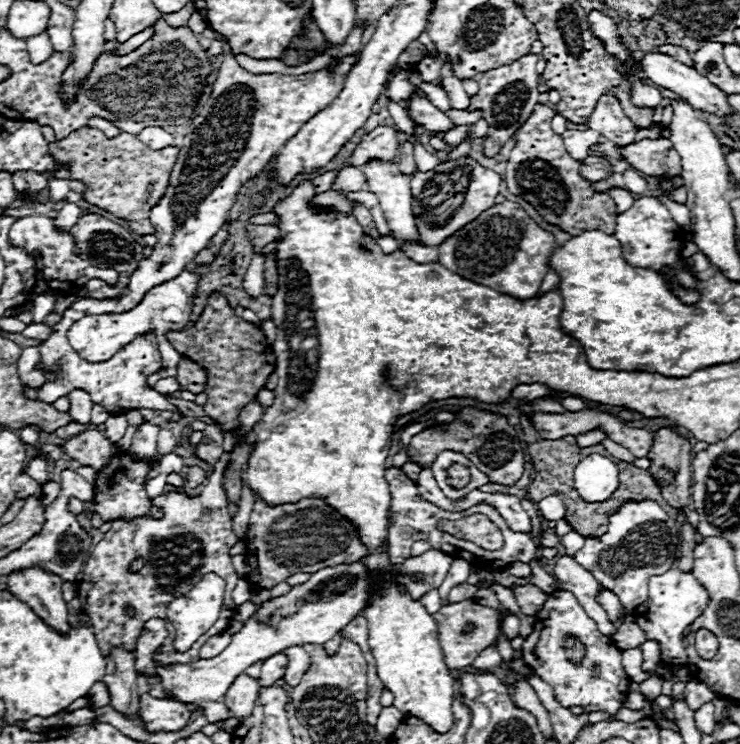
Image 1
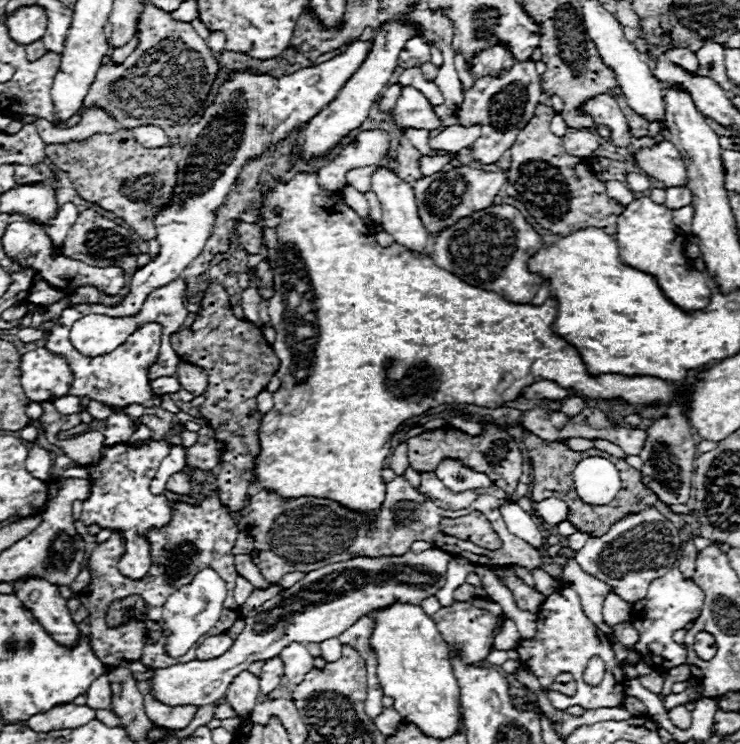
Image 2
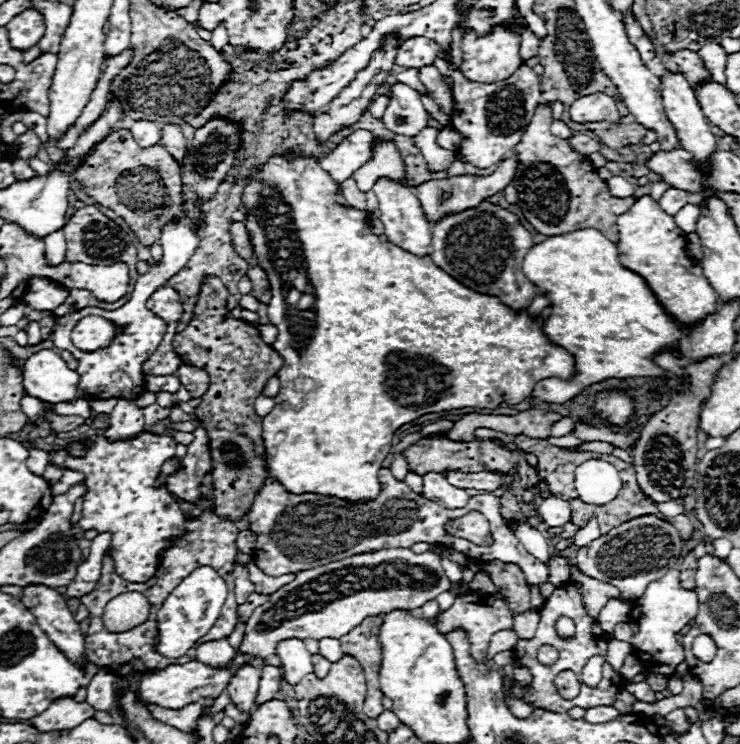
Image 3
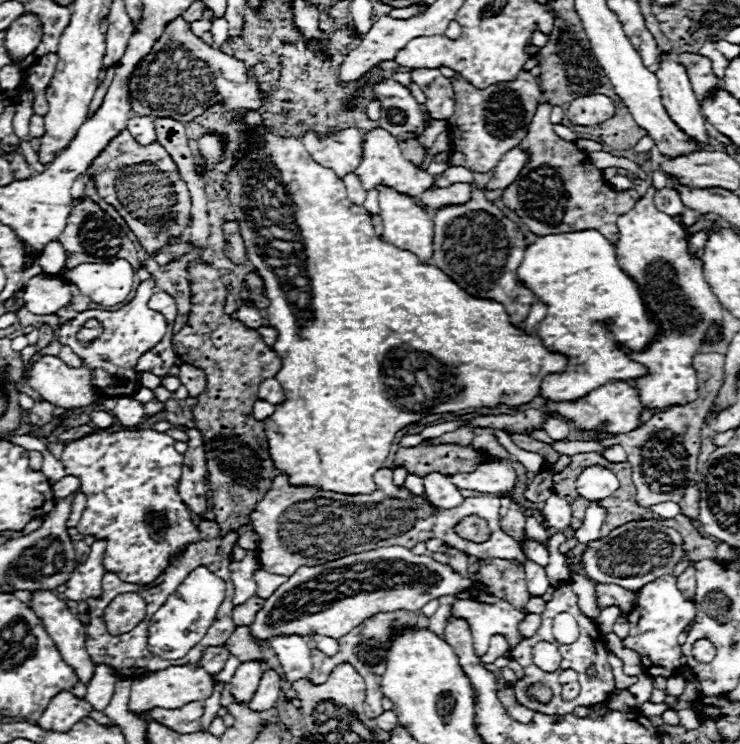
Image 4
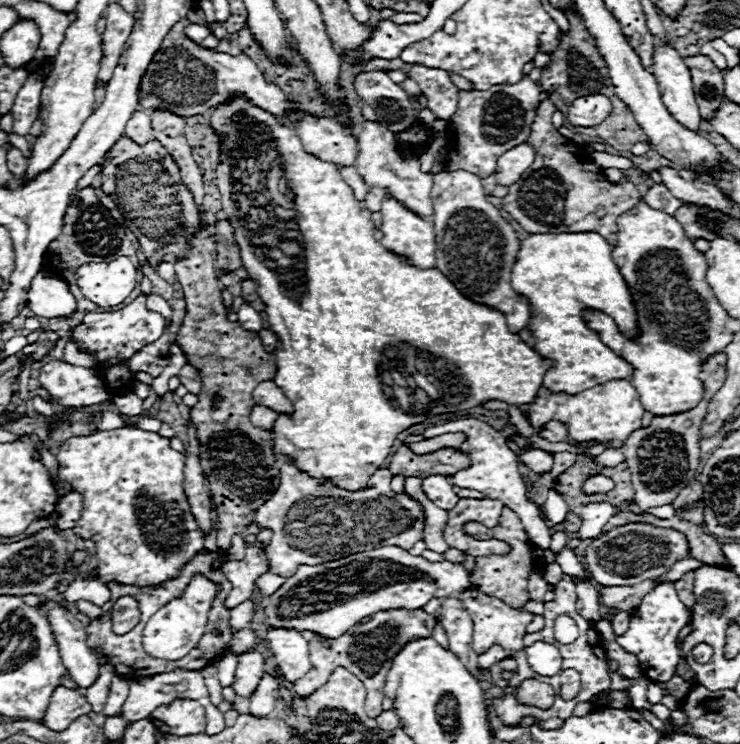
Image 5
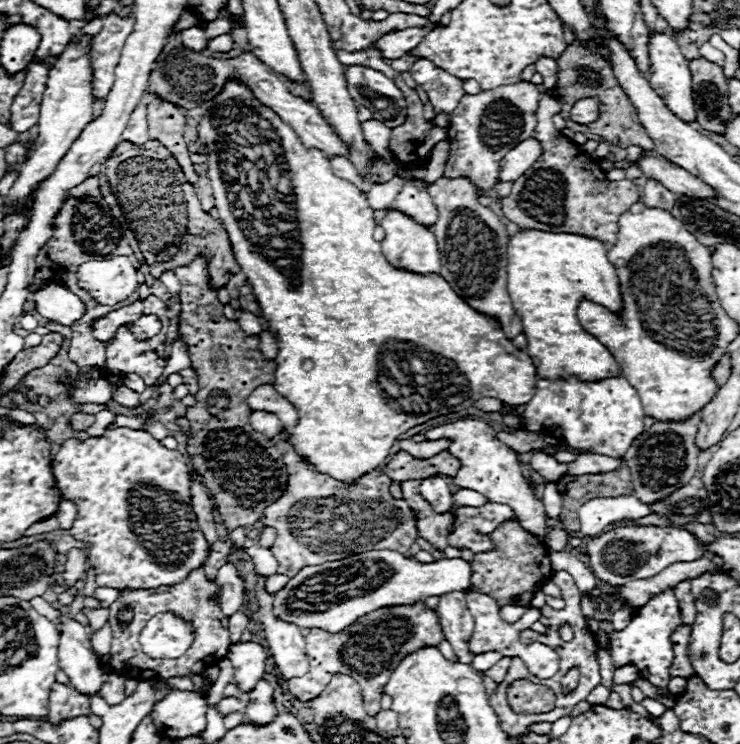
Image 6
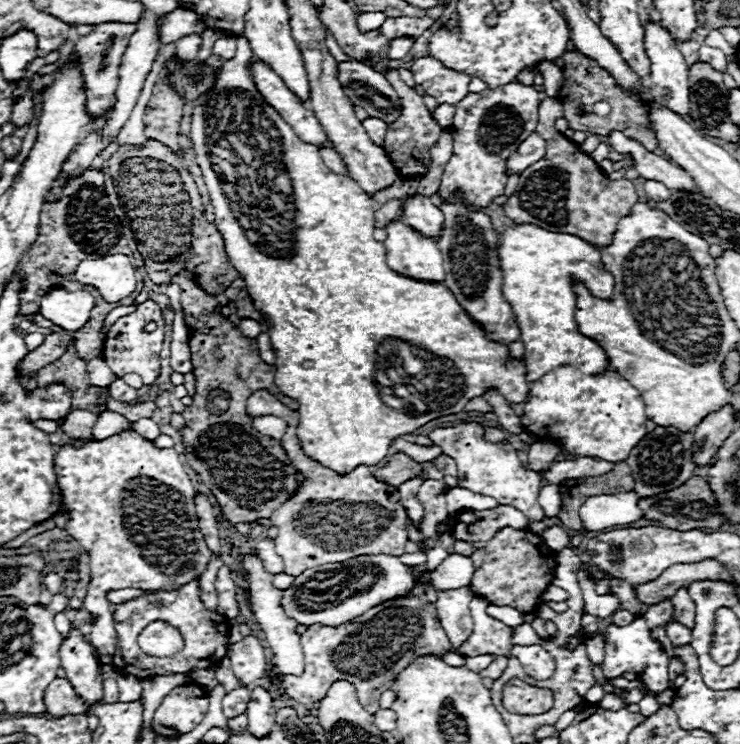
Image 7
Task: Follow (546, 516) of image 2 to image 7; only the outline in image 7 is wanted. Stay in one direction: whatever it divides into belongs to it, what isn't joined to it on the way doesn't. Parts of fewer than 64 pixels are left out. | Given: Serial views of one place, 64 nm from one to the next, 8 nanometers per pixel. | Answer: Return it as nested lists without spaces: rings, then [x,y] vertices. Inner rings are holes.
[[[546,484],[546,486],[542,486],[540,492],[538,492],[538,504],[542,504],[544,516],[548,516],[548,518],[558,516],[560,506],[562,506],[560,488],[554,486],[554,484]]]

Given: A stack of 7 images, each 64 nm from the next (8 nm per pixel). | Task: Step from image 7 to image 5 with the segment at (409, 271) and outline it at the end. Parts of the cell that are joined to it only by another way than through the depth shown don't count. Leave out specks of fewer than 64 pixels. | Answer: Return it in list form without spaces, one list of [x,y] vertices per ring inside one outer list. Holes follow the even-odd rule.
[[[386,198],[382,204],[382,246],[390,248],[394,254],[406,256],[412,266],[416,268],[436,268],[436,240],[434,240],[434,226],[432,222],[416,216],[414,212],[400,206],[394,198]]]

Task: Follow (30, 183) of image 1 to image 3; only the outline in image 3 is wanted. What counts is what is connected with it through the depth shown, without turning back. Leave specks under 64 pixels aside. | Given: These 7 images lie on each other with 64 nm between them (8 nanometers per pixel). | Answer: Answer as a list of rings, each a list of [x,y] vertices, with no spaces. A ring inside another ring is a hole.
[[[12,160],[12,168],[14,168],[16,180],[30,180],[36,176],[36,172],[28,166],[26,160]]]

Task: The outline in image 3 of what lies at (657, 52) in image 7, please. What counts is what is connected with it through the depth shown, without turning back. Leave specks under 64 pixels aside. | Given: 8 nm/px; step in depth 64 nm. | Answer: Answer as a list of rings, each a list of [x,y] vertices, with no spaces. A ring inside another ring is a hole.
[[[666,70],[666,72],[660,76],[660,80],[662,80],[662,102],[666,104],[666,116],[668,116],[668,120],[674,124],[674,128],[676,128],[676,132],[678,132],[678,136],[680,136],[682,148],[688,150],[688,152],[692,152],[692,154],[694,154],[694,160],[696,160],[698,164],[704,164],[704,162],[710,158],[710,154],[714,152],[714,148],[716,148],[716,138],[714,138],[714,134],[710,132],[708,120],[706,120],[704,114],[702,114],[702,108],[700,108],[700,104],[698,104],[698,100],[696,100],[694,90],[690,88],[690,84],[688,84],[688,80],[684,78],[684,74],[680,74],[680,72]]]

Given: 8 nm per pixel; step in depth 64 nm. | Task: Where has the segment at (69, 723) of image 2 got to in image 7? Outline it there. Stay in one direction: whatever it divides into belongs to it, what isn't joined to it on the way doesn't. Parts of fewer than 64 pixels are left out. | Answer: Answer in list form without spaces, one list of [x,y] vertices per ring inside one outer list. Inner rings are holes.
[[[54,678],[46,688],[46,712],[52,716],[84,714],[86,704],[76,696],[72,684],[66,678]]]

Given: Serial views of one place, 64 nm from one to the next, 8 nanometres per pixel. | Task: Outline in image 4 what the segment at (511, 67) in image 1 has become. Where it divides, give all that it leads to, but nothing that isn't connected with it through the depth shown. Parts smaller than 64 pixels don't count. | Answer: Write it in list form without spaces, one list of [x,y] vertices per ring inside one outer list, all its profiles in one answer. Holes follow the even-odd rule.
[[[522,70],[512,82],[478,90],[462,76],[456,76],[452,86],[456,94],[456,112],[452,118],[448,118],[448,132],[452,136],[450,166],[464,166],[472,172],[490,172],[496,168],[500,156],[526,138],[528,124],[534,118],[542,96],[538,78]]]

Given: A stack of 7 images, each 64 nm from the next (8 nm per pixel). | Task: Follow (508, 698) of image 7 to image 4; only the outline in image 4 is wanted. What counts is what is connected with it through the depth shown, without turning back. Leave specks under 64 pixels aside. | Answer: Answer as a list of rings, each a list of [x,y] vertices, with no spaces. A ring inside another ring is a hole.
[[[532,684],[528,688],[528,696],[534,696],[534,700],[542,700],[542,704],[544,704],[546,700],[552,700],[552,690],[544,684]]]

